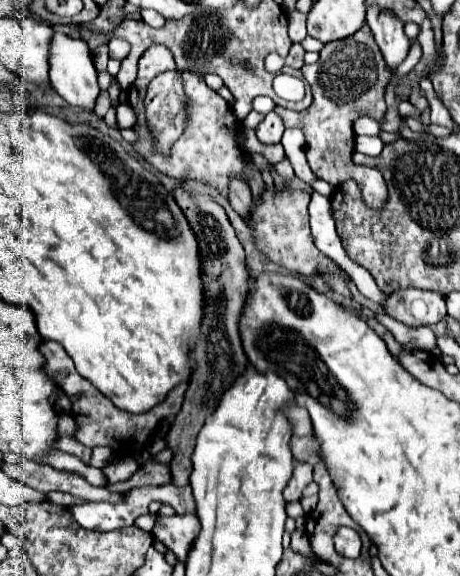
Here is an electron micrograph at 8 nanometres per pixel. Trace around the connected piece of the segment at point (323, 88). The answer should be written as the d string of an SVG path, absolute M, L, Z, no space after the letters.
M363 25L351 37L327 43L319 53L319 61L313 65L303 65L301 71L313 89L313 103L309 109L297 113L295 127L305 133L305 153L311 171L335 187L347 179L355 179L367 207L375 207L375 211L383 209L383 203L387 201L387 185L383 175L377 169L355 165L351 159L355 151L353 123L365 115L375 121L385 117L383 95L393 79L391 71L385 71L383 55L371 35L371 29Z

